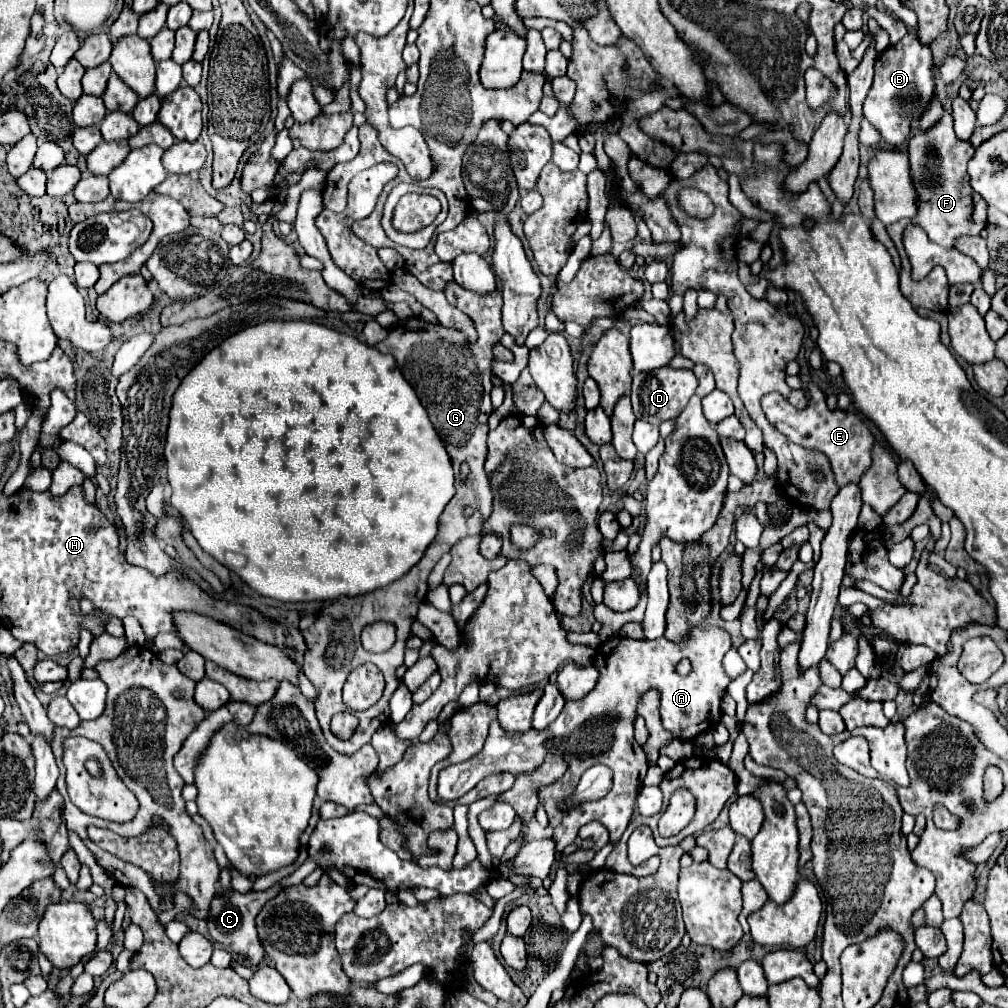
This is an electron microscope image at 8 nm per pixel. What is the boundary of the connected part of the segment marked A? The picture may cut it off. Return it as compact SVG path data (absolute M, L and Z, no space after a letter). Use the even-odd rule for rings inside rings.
M713 625L693 627L689 631L689 641L685 643L671 643L665 637L659 637L655 641L611 637L603 641L597 647L593 659L593 665L599 671L599 681L595 689L587 697L583 697L583 701L567 701L561 715L543 733L535 733L531 729L527 733L503 733L499 723L493 721L487 743L477 757L459 765L449 765L439 773L439 797L443 801L457 799L471 791L481 779L497 773L529 775L545 761L547 755L559 755L567 761L565 775L553 785L539 787L539 805L543 805L549 815L559 853L563 853L565 847L573 845L579 829L589 821L599 821L601 825L605 825L611 845L616 846L633 817L635 797L647 773L647 765L643 765L643 749L639 743L635 743L633 737L639 697L649 689L657 689L661 693L659 711L663 727L679 739L685 731L687 739L711 731L713 723L721 721L719 705L729 685L729 677L723 669L723 657L729 649L729 633ZM683 657L691 661L691 673L687 677L675 673L675 663ZM595 763L605 763L611 767L611 771L615 771L611 791L601 801L583 803L577 809L559 813L559 809L555 809L555 801L563 801L567 797L567 785L577 785L583 769L589 769Z

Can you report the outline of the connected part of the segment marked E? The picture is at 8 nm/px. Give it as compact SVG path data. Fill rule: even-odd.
M809 383L809 405L805 409L797 409L793 407L779 391L771 391L761 399L761 407L763 413L767 417L767 421L787 437L787 441L803 445L805 449L819 449L823 451L833 465L835 471L835 481L837 485L847 485L851 481L859 483L861 475L865 473L865 469L871 465L871 445L873 445L873 435L867 427L867 423L863 421L863 417L859 413L853 411L841 411L835 409L831 411L827 407L825 395L817 389L817 384Z

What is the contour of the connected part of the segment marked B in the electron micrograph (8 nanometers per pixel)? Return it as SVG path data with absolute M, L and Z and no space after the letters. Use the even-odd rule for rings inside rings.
M907 33L899 43L889 45L879 53L873 85L863 101L863 115L877 127L887 143L901 145L909 137L915 119L919 119L923 109L927 109L927 101L931 101L935 89L935 81L931 81L931 61L931 49L923 45L915 33Z

